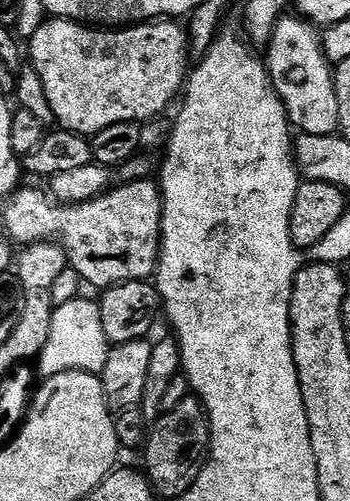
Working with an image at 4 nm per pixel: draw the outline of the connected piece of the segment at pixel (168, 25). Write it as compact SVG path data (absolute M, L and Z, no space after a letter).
M46 19L28 38L28 61L34 66L36 75L40 75L40 83L44 83L55 122L73 133L93 135L104 131L104 127L112 127L112 123L147 123L160 116L174 100L179 100L192 65L187 30L178 25L181 24L174 19L155 19L122 28Z

